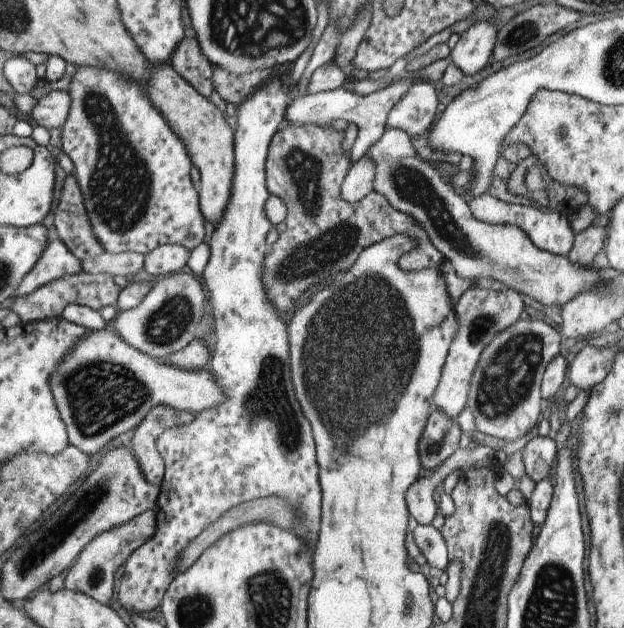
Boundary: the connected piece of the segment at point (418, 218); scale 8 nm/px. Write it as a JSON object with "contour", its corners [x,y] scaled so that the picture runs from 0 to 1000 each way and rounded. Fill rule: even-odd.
{"contour":[[[617,204],[611,212],[611,217],[599,226],[590,237],[587,247],[593,250],[593,253],[599,258],[601,263],[601,280],[598,288],[598,303],[606,306],[609,311],[615,312],[615,317],[639,338],[649,339],[651,342],[660,344],[667,355],[675,360],[675,365],[683,371],[689,389],[705,403],[710,411],[713,411],[723,422],[724,428],[728,428],[728,435],[734,438],[739,444],[753,444],[756,447],[763,447],[769,444],[769,441],[776,441],[776,444],[785,444],[792,451],[801,449],[801,452],[809,454],[811,457],[817,457],[822,463],[827,463],[830,468],[846,470],[846,473],[853,473],[853,476],[862,479],[870,487],[889,487],[891,490],[897,490],[901,486],[907,484],[907,479],[917,476],[917,473],[923,473],[926,467],[946,465],[947,462],[958,462],[965,454],[968,444],[965,438],[958,433],[957,428],[949,427],[949,424],[939,424],[936,428],[929,425],[929,422],[917,422],[913,416],[910,416],[907,408],[897,406],[881,406],[881,403],[875,403],[875,400],[869,400],[857,393],[843,374],[830,365],[829,358],[821,357],[780,357],[776,354],[768,354],[752,334],[750,325],[744,320],[740,312],[731,311],[726,303],[726,296],[720,288],[708,288],[705,279],[699,272],[696,266],[686,263],[684,258],[676,256],[673,250],[667,245],[660,228],[657,226],[657,220],[647,212],[643,205],[638,204]]]}

